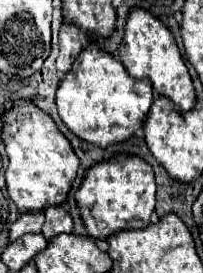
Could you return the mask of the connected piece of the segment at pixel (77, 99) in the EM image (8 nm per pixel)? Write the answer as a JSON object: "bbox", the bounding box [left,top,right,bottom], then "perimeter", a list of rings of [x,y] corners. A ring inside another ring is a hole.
{"bbox":[56,43,152,149],"perimeter":[[[90,43],[80,53],[70,73],[64,75],[56,93],[56,105],[64,125],[76,137],[102,149],[128,141],[144,125],[152,101],[152,83],[148,79],[136,81],[130,77],[122,63],[116,57],[102,53],[96,43]]]}

